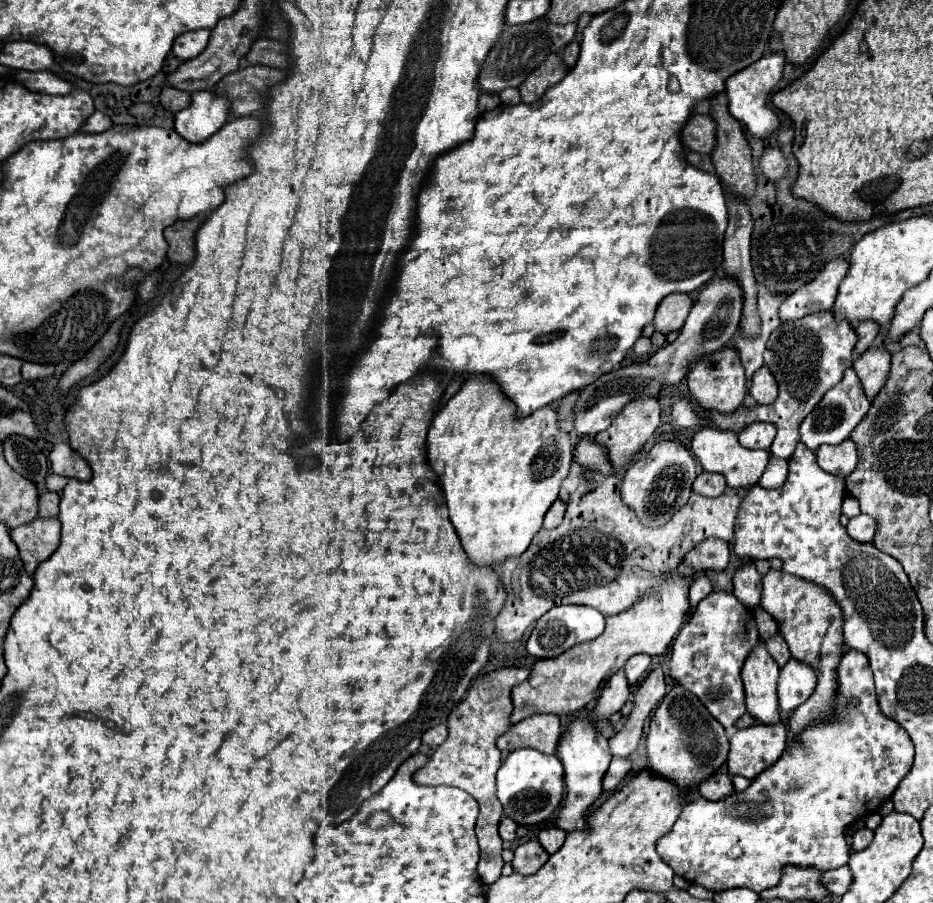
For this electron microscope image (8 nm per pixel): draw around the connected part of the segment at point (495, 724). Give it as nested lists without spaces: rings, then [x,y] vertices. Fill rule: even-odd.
[[[500,668],[474,680],[466,698],[448,716],[448,740],[444,740],[430,762],[414,774],[414,782],[422,786],[456,786],[468,792],[480,806],[480,816],[476,822],[476,838],[480,846],[478,874],[484,884],[494,884],[500,878],[504,866],[502,860],[502,838],[498,834],[498,824],[502,818],[502,804],[496,798],[496,772],[502,762],[502,752],[496,748],[496,738],[510,728],[512,700],[510,690],[528,678],[528,668]]]

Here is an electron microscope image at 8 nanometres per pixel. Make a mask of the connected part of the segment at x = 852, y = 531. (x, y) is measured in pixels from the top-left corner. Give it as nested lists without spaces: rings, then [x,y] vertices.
[[[858,514],[856,518],[850,518],[846,530],[850,538],[854,538],[856,542],[872,542],[872,536],[876,532],[876,522],[866,514]]]

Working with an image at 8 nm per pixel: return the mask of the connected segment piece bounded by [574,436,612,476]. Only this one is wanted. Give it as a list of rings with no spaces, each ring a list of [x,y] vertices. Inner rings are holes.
[[[586,436],[574,446],[574,460],[582,466],[590,466],[594,470],[600,470],[604,476],[608,476],[608,472],[612,472],[606,448],[604,446],[600,448],[592,440],[586,440]]]

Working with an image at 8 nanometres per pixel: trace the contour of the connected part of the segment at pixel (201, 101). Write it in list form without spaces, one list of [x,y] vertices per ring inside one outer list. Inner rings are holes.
[[[200,90],[192,94],[192,104],[178,112],[174,118],[174,130],[192,144],[202,144],[216,134],[228,120],[228,100],[216,96],[212,90]]]

